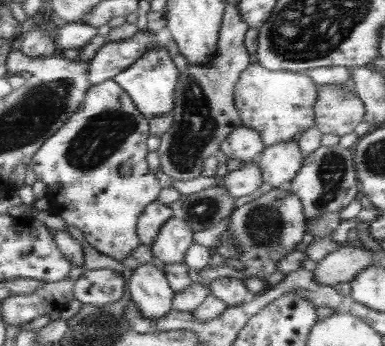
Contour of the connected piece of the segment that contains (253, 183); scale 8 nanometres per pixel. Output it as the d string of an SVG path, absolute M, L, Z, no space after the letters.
M253 162L241 166L239 169L227 172L223 178L224 187L234 196L249 196L255 190L263 186L264 172L261 170L259 162Z

